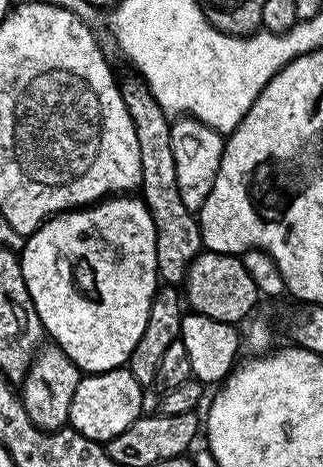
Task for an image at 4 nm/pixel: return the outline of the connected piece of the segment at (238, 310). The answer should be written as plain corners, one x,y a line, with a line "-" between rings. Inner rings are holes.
211,249
198,254
197,259
190,264
183,283
183,298
192,313
234,324
244,323
259,301
255,284
251,281
247,268
243,268
240,257
220,254

